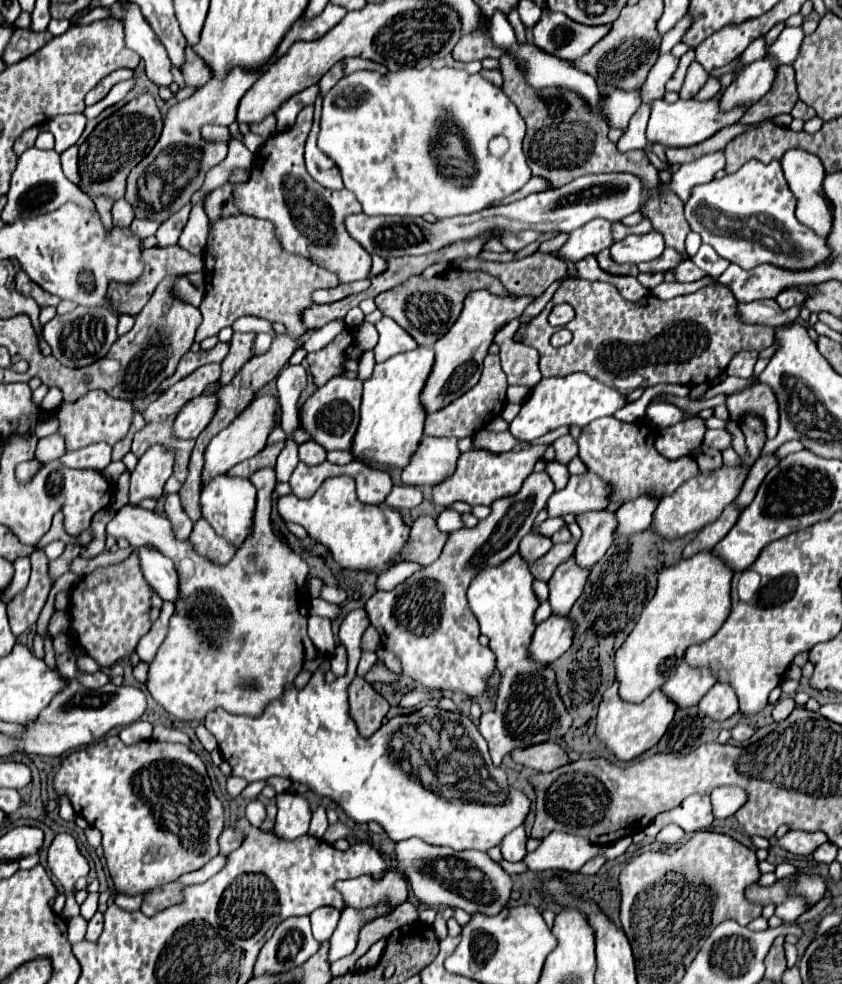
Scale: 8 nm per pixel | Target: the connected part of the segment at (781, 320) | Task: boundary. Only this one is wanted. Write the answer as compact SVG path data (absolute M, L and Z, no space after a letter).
M775 299L769 301L751 301L751 303L737 303L737 317L745 323L757 323L757 325L787 325L793 323L799 315L799 307L781 309Z

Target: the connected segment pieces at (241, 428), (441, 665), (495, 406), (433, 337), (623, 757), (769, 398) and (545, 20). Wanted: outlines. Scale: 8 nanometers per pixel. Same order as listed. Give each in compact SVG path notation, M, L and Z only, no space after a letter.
M263 395L257 397L229 427L225 427L223 431L219 431L207 445L205 449L205 465L203 465L203 485L213 481L213 477L217 477L219 473L229 471L231 467L235 467L237 463L257 455L267 441L267 435L273 429L273 421L275 421L275 411L277 411L277 401L271 395Z
M545 471L531 473L513 497L493 501L489 517L471 529L465 527L451 533L441 557L433 565L411 575L391 591L377 591L367 601L369 619L381 629L385 649L399 657L403 675L409 675L427 689L461 691L467 699L483 695L495 671L495 657L489 647L479 643L479 621L473 617L465 597L469 581L485 563L501 563L517 551L519 541L531 531L533 519L553 491L555 485Z
M487 355L479 383L473 389L469 389L463 397L453 401L451 405L443 407L437 413L427 415L425 435L433 435L433 437L453 435L453 437L461 437L461 439L473 437L479 429L483 429L489 421L493 421L493 417L499 417L499 413L505 407L505 391L507 391L507 375L501 369L499 355Z
M449 269L449 271L445 271L445 273L441 273L433 279L411 277L403 285L397 285L395 289L381 293L375 301L377 301L377 307L381 309L381 313L395 319L419 345L431 347L457 321L457 317L463 309L463 299L473 289L487 289L495 295L507 295L509 293L497 277L491 277L483 271L471 271L469 273L469 271L461 271L461 269Z
M613 683L605 695L603 701L599 705L599 713L597 713L597 739L605 743L605 747L623 763L635 759L637 755L641 755L643 751L651 749L653 745L659 743L659 739L663 737L665 729L669 727L673 715L675 715L673 703L663 695L661 689L653 691L645 701L641 703L627 703L623 699L619 699L617 693L617 683Z
M759 381L747 391L729 395L727 407L729 407L731 419L741 419L745 413L759 413L759 417L765 417L767 439L773 439L777 435L777 429L779 429L777 399L765 383Z
M543 9L541 19L533 27L533 37L537 47L555 57L575 61L583 57L595 43L601 41L611 31L609 25L577 25L577 21L569 21L563 13L549 13Z

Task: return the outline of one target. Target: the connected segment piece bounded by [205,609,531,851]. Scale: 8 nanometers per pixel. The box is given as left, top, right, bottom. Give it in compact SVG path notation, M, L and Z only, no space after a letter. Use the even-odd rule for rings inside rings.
M353 609L343 619L339 641L347 643L349 665L347 673L343 677L337 677L333 683L325 683L323 671L315 671L305 689L285 689L283 697L269 703L261 717L231 715L223 709L211 711L205 719L205 727L215 735L223 759L233 767L233 775L247 781L259 781L271 775L279 775L307 785L315 795L331 799L335 805L339 805L343 813L353 821L377 821L393 841L419 837L425 843L445 845L457 851L487 851L499 845L509 831L525 821L531 803L521 791L509 787L507 775L501 767L493 767L487 753L487 743L483 741L477 725L473 725L471 717L425 705L409 715L391 717L371 737L361 737L357 723L353 721L353 717L349 717L347 683L355 677L355 669L361 657L361 635L367 625L369 619L365 609ZM445 725L453 727L451 737L441 733Z

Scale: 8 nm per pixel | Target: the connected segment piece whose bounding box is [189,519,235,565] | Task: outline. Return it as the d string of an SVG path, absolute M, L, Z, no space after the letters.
M205 519L193 523L193 533L189 535L189 541L201 557L215 561L217 565L227 565L235 555L235 549L221 537L217 537Z

